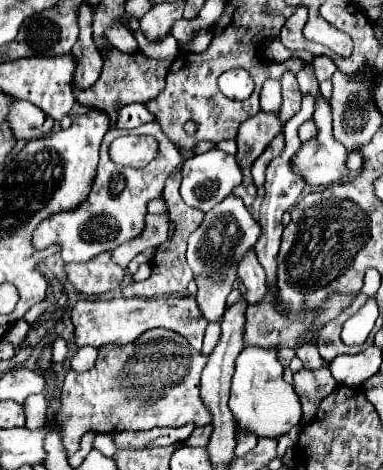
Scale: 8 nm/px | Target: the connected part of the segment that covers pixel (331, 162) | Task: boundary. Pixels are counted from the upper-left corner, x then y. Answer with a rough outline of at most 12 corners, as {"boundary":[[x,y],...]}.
{"boundary":[[315,105],[317,137],[291,159],[307,185],[347,179],[347,149],[331,135],[331,107]]}

